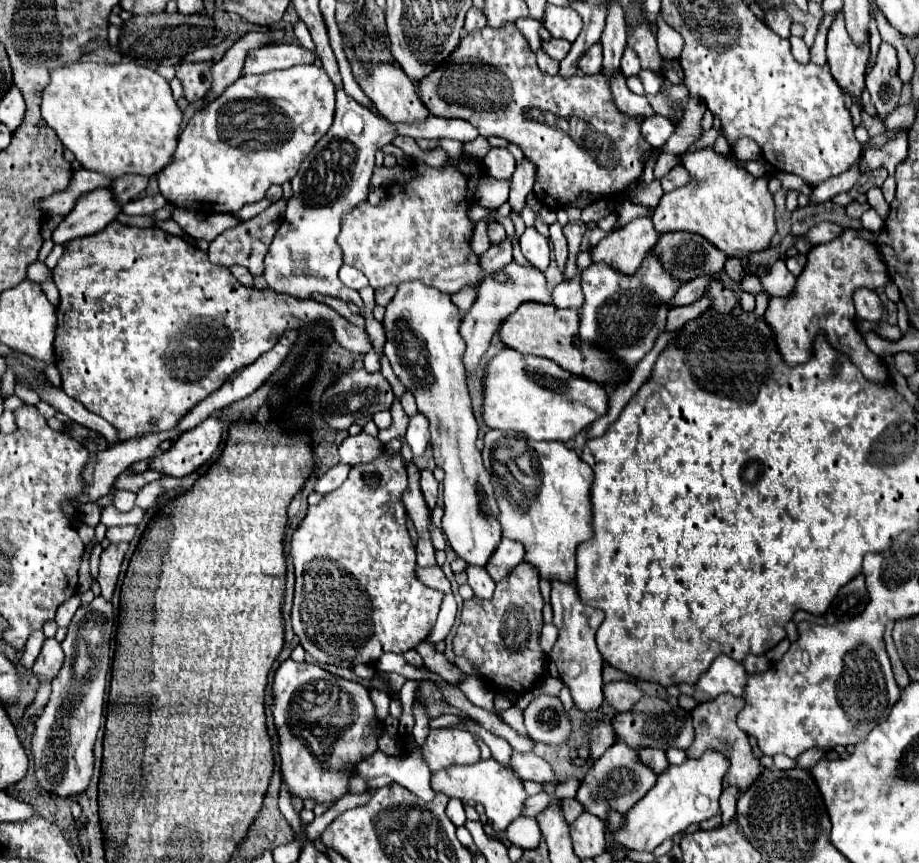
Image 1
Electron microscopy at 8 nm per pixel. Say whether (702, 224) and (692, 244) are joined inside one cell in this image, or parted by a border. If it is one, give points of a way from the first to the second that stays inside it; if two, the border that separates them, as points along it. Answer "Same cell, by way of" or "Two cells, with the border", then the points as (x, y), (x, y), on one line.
Two cells, with the border (661, 234), (669, 232), (697, 233), (708, 239), (710, 243), (716, 245), (720, 251), (727, 255), (727, 258)

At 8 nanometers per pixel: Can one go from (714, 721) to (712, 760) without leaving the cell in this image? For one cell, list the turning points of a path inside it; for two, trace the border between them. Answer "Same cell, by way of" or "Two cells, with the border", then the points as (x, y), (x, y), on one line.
Two cells, with the border (687, 758), (702, 756), (704, 751), (707, 751), (709, 748), (727, 755), (730, 760), (730, 768), (723, 780), (723, 788)

